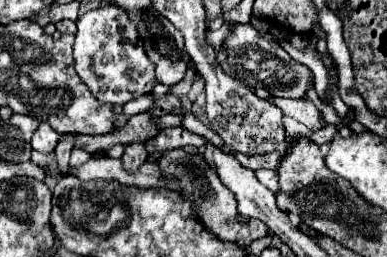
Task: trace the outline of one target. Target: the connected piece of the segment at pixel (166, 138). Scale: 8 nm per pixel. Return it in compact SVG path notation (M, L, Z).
M181 126L162 129L154 139L146 143L148 151L170 151L178 147L194 146L201 150L206 148L208 141L195 133L188 131Z

